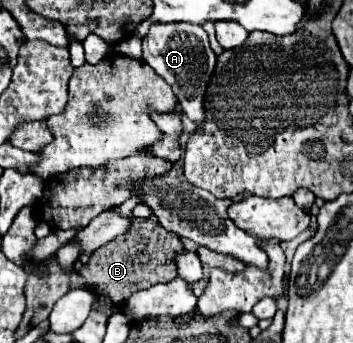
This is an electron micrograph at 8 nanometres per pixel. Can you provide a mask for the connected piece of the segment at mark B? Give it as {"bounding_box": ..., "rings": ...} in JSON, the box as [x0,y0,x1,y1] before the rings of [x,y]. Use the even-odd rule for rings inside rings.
{"bounding_box":[79,216,181,308],"rings":[[[155,216],[131,218],[131,228],[123,236],[107,242],[103,248],[93,252],[87,264],[81,266],[79,274],[85,278],[85,286],[95,296],[107,296],[117,308],[121,308],[133,292],[159,282],[171,282],[177,276],[173,258],[181,250],[181,240],[175,234],[163,230]]]}

